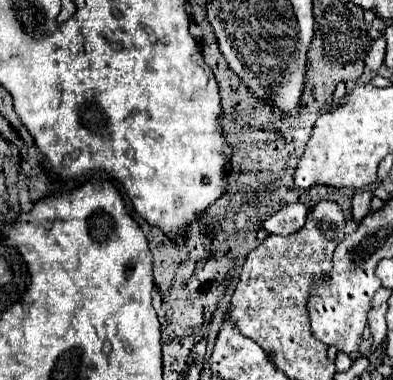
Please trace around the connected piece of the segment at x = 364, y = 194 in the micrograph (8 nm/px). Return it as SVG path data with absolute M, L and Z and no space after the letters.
M355 190L353 206L351 206L351 216L353 216L355 224L369 212L369 200L371 198L373 198L371 190Z

